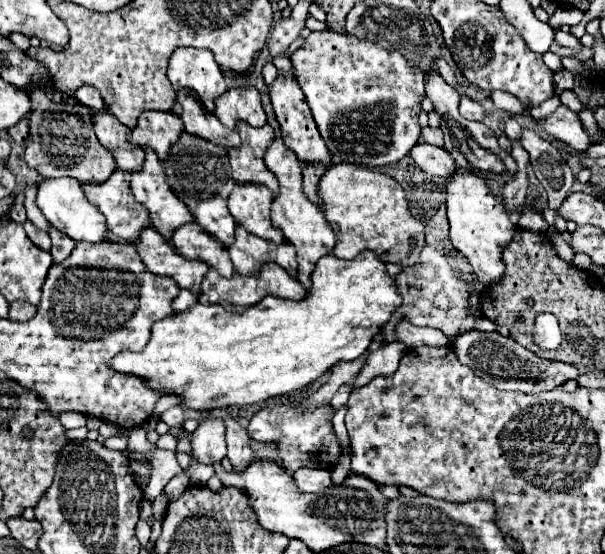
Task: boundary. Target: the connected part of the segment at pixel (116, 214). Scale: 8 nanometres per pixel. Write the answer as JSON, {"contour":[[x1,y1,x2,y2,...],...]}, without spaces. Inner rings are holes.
{"contour":[[115,170,103,184,83,184,83,192,107,218,109,230,121,240,135,244,143,228,151,228,147,208,135,200,129,188,129,174]]}

